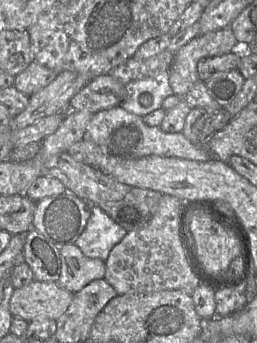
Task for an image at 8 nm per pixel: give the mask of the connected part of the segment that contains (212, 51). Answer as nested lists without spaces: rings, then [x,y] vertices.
[[[229,28],[201,34],[183,46],[174,56],[169,82],[174,94],[183,98],[198,82],[197,64],[207,57],[220,56],[241,49]]]

